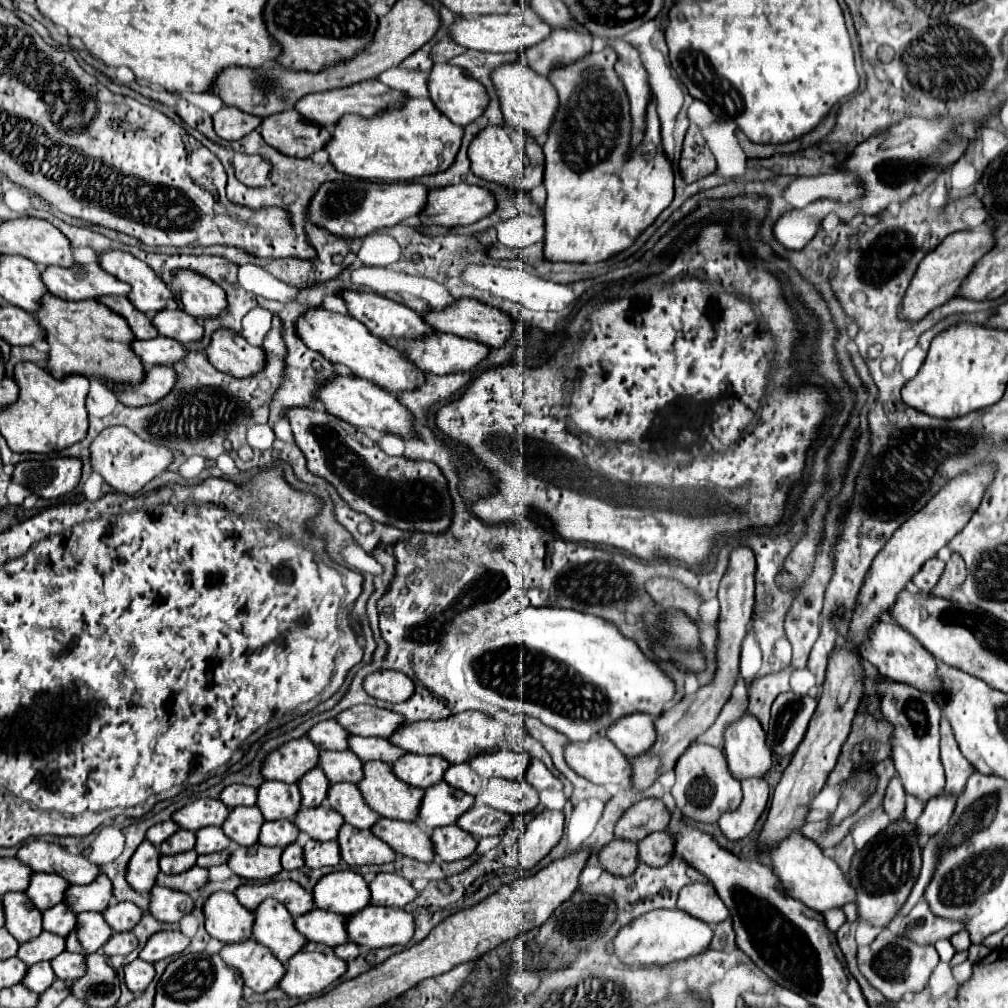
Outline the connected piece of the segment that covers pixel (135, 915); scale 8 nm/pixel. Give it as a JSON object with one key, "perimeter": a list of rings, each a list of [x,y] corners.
{"perimeter":[[[111,902],[103,912],[105,922],[115,930],[115,932],[127,932],[133,930],[133,926],[141,918],[141,910],[133,902]]]}

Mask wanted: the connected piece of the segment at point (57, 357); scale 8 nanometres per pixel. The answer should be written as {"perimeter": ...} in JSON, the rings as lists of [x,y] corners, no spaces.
{"perimeter":[[[45,296],[41,302],[41,312],[37,312],[37,320],[47,334],[47,342],[51,346],[51,374],[57,380],[71,374],[83,374],[105,386],[137,386],[145,378],[147,370],[131,348],[135,336],[129,324],[125,324],[125,318],[117,316],[105,304],[97,300],[77,304],[71,300],[57,300],[55,296]]]}

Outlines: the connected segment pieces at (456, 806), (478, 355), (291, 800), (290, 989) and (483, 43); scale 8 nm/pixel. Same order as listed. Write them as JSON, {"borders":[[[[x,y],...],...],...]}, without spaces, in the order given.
{"borders":[[[[439,782],[425,790],[425,796],[419,806],[417,820],[425,830],[433,830],[437,826],[455,824],[461,812],[473,806],[473,796],[451,788],[445,782]]],[[[437,332],[433,340],[417,340],[417,344],[405,344],[405,340],[387,340],[387,344],[393,344],[395,348],[405,346],[405,352],[417,360],[417,366],[425,374],[467,372],[491,352],[491,348],[481,342],[441,332]]],[[[265,780],[257,788],[257,808],[265,820],[293,818],[299,810],[301,798],[297,784],[285,784],[279,780]]],[[[307,942],[301,952],[291,956],[285,964],[285,976],[281,978],[279,988],[291,998],[315,996],[331,986],[345,968],[345,960],[333,956],[329,946]]],[[[521,8],[517,14],[491,14],[491,16],[479,16],[473,20],[459,18],[451,26],[451,38],[471,50],[483,50],[483,52],[521,52],[525,48],[537,46],[545,38],[549,38],[553,32],[553,26],[549,26],[543,18],[539,18],[531,8]]]]}

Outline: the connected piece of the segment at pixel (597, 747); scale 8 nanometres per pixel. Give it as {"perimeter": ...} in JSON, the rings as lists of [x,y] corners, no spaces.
{"perimeter":[[[593,736],[587,742],[571,742],[563,748],[565,762],[579,776],[593,784],[627,786],[631,768],[625,756],[613,748],[605,736]]]}

